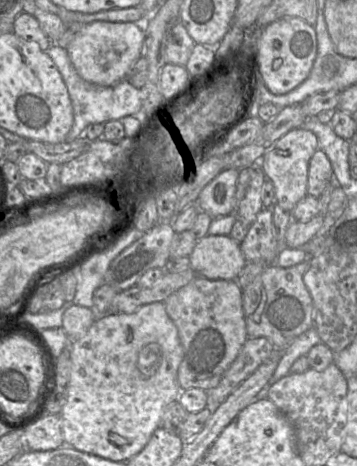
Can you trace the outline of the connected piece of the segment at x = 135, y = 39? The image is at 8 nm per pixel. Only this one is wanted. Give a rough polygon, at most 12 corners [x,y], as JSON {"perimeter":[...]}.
{"perimeter":[[143,23],[81,25],[65,49],[110,87],[143,55]]}

